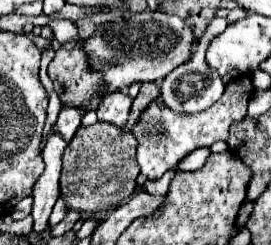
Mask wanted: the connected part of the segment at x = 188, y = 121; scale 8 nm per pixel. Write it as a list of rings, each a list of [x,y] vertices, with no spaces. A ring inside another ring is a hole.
[[[233,80],[227,84],[223,98],[217,100],[215,106],[211,106],[205,112],[191,114],[191,116],[179,116],[179,114],[171,112],[159,98],[155,102],[151,102],[133,128],[133,136],[139,142],[137,162],[139,162],[139,168],[143,170],[141,174],[145,174],[149,180],[157,180],[189,152],[193,152],[201,146],[211,146],[217,140],[227,140],[229,126],[237,120],[243,120],[247,114],[249,94],[253,94],[253,84],[243,86],[243,80]]]

